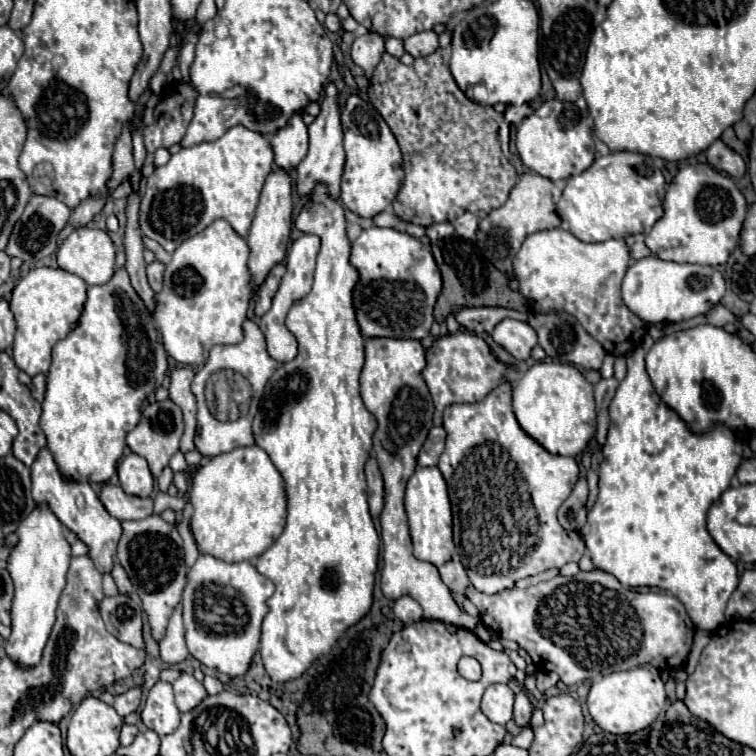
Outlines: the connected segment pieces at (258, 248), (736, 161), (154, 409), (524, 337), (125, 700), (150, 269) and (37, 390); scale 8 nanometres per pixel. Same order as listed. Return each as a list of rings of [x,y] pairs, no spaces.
[[[273,167],[273,171],[269,173],[265,187],[261,191],[261,199],[255,211],[255,219],[253,225],[249,229],[249,247],[251,247],[251,255],[249,255],[249,269],[253,273],[253,281],[251,287],[261,285],[261,279],[265,279],[265,275],[271,271],[273,265],[281,263],[285,259],[287,253],[287,245],[289,245],[289,231],[291,231],[291,213],[293,213],[293,181],[289,171],[281,169],[281,167]]]
[[[721,139],[713,143],[713,147],[707,149],[707,161],[711,167],[717,167],[717,171],[725,171],[731,177],[743,177],[745,173],[745,161],[739,153],[735,153],[731,147],[727,147]]]
[[[171,399],[155,401],[155,403],[151,403],[151,405],[147,405],[147,407],[143,409],[141,421],[139,421],[137,427],[127,435],[127,447],[129,447],[133,453],[145,457],[147,463],[149,463],[151,475],[153,475],[153,477],[159,477],[161,471],[163,471],[163,467],[167,467],[169,457],[179,451],[181,435],[183,435],[181,409],[179,409]]]
[[[503,319],[495,331],[491,333],[493,341],[501,345],[509,355],[513,355],[517,361],[525,361],[531,357],[531,349],[537,345],[537,333],[535,329],[517,319]]]
[[[133,687],[127,693],[117,695],[113,707],[121,717],[125,717],[129,713],[135,713],[139,709],[139,703],[141,703],[141,687]]]
[[[153,261],[151,265],[147,265],[147,279],[155,293],[159,293],[163,289],[163,271],[165,271],[165,267],[159,261]]]
[[[39,373],[39,375],[33,377],[33,381],[31,381],[31,395],[39,403],[43,401],[43,397],[45,397],[45,375],[43,373]]]

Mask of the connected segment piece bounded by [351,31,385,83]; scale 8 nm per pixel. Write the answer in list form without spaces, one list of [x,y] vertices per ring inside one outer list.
[[[369,31],[369,33],[359,35],[355,39],[353,47],[351,47],[351,57],[363,69],[369,83],[371,82],[375,65],[381,61],[381,55],[385,53],[383,45],[385,45],[383,37],[377,35],[377,33],[373,33],[373,31]]]

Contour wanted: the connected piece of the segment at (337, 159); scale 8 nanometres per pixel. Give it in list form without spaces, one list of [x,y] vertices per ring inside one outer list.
[[[327,83],[321,111],[315,117],[315,121],[309,125],[309,151],[307,151],[305,159],[297,165],[297,191],[307,197],[315,183],[325,183],[329,187],[329,193],[335,199],[339,199],[339,183],[341,183],[343,165],[345,165],[345,149],[343,149],[339,91],[337,91],[335,83]]]

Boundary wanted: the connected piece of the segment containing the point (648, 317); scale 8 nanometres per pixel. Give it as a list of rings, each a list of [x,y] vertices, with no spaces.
[[[653,255],[633,263],[623,279],[623,301],[645,323],[675,323],[705,315],[719,305],[723,295],[725,279],[715,267],[669,263]]]

